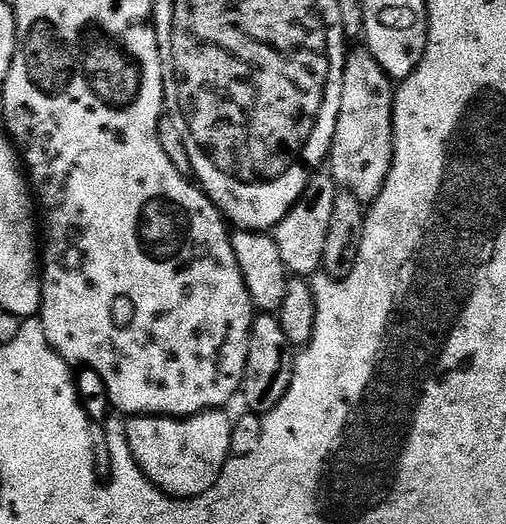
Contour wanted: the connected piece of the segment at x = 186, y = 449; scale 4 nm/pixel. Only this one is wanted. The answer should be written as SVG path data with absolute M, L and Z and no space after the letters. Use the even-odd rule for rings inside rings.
M218 408L204 410L201 414L191 414L188 418L139 414L130 417L123 429L139 468L164 494L170 494L172 498L197 498L217 483L221 469L231 457L229 449L233 446L233 426L225 413L224 409Z

